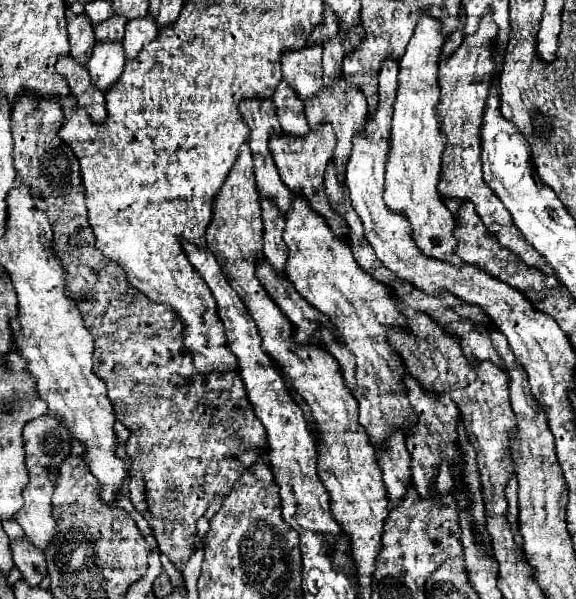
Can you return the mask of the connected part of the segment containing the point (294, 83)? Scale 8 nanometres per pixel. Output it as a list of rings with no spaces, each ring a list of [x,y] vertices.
[[[322,44],[290,50],[282,56],[284,80],[296,90],[300,100],[310,100],[322,86]]]

